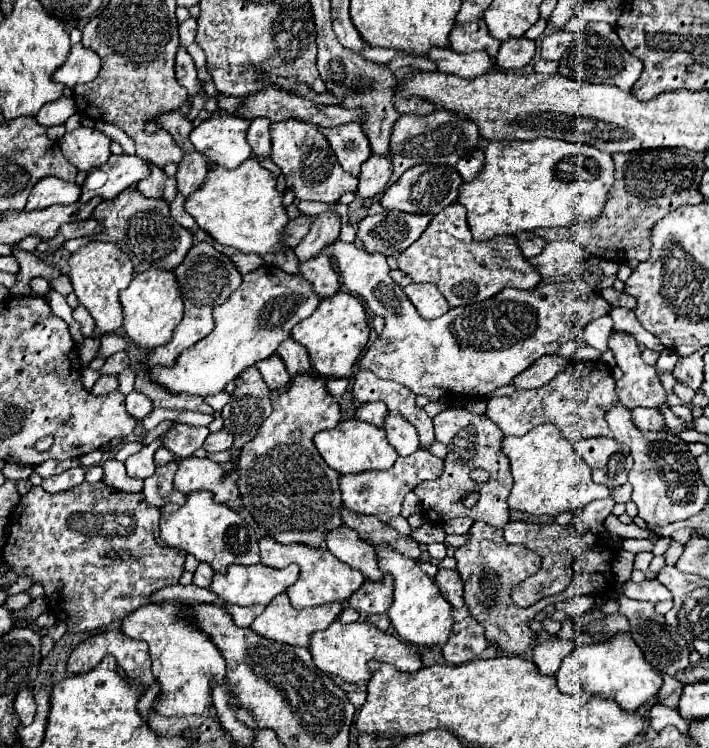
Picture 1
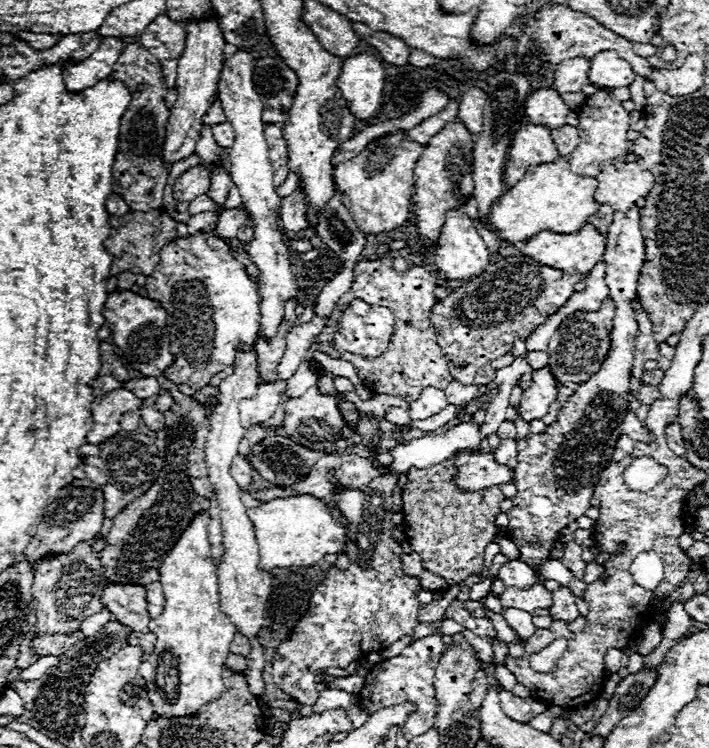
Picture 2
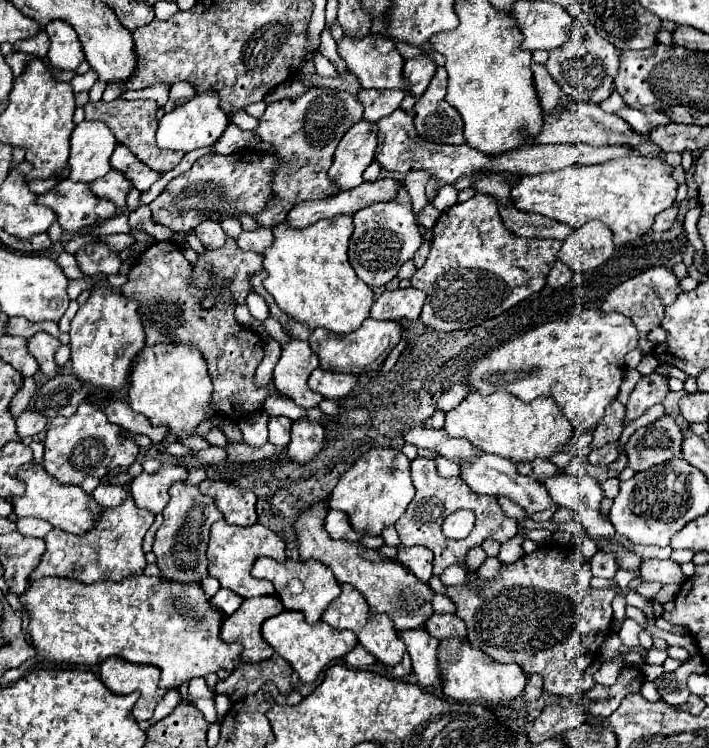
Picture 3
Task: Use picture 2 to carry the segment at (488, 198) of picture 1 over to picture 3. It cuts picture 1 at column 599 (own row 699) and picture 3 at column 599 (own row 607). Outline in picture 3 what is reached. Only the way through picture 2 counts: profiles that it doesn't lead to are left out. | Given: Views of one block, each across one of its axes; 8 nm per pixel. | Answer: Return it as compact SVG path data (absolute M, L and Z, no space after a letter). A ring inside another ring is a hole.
M624 156L596 166L574 164L558 172L522 176L520 184L512 188L512 200L514 206L524 212L548 216L568 224L570 228L580 228L590 220L600 220L610 226L618 246L646 234L654 224L654 216L674 206L678 182L672 178L672 170L674 168L664 160L644 156Z

